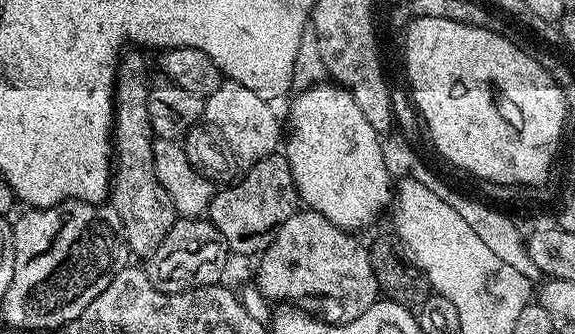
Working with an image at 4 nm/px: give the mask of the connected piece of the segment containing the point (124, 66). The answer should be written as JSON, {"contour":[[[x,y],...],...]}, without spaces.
{"contour":[[[126,51],[119,56],[118,59],[118,72],[114,78],[114,127],[112,130],[112,188],[108,198],[109,204],[114,206],[114,210],[120,215],[120,223],[124,223],[124,239],[128,243],[131,254],[135,258],[142,257],[141,259],[148,259],[151,255],[160,248],[160,246],[167,244],[170,233],[170,228],[173,227],[174,221],[176,222],[176,214],[172,207],[172,199],[168,199],[168,191],[164,191],[164,187],[160,187],[160,181],[156,179],[154,171],[154,143],[155,135],[150,126],[148,119],[148,91],[150,90],[152,81],[151,78],[146,78],[146,61],[141,57],[143,54],[138,51]]]}

